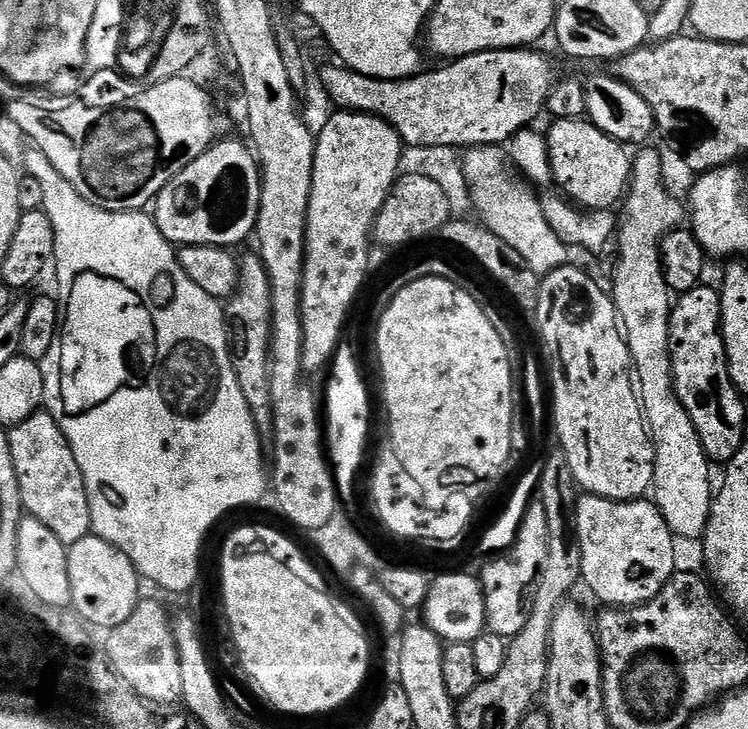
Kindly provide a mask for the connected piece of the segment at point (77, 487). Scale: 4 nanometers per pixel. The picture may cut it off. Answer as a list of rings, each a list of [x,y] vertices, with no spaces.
[[[47,410],[35,412],[26,422],[15,424],[7,429],[10,458],[14,458],[14,470],[18,474],[18,490],[20,500],[24,504],[27,515],[38,518],[42,526],[58,537],[58,542],[71,546],[74,542],[82,542],[92,532],[92,519],[90,518],[90,502],[86,494],[86,486],[82,478],[82,470],[74,458],[74,450],[70,450],[70,442],[66,442],[66,434],[54,422],[54,418]]]

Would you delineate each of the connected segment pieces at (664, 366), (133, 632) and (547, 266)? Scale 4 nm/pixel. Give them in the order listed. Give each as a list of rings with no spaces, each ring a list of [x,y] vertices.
[[[648,150],[637,151],[640,153],[637,156],[635,153],[632,160],[630,191],[622,204],[624,220],[622,216],[618,224],[620,265],[616,268],[616,281],[610,287],[610,295],[616,303],[616,315],[620,317],[624,340],[632,355],[634,380],[638,385],[640,407],[644,410],[644,422],[656,448],[651,486],[654,503],[660,509],[662,518],[666,518],[673,536],[681,541],[699,541],[712,513],[713,465],[674,386],[670,354],[670,318],[674,296],[668,291],[660,261],[660,241],[685,223],[686,208],[679,199],[669,195],[663,182],[660,152],[644,151]]]
[[[144,598],[137,604],[134,614],[126,618],[126,622],[122,622],[107,633],[108,663],[113,671],[126,682],[130,682],[138,695],[157,706],[179,705],[184,698],[182,662],[178,658],[172,621],[173,617],[168,616],[167,610],[158,601]]]
[[[503,147],[470,148],[463,153],[462,159],[469,194],[473,198],[479,223],[498,234],[498,238],[502,238],[506,246],[518,250],[526,266],[530,266],[530,270],[537,272],[541,278],[555,268],[569,263],[568,245],[563,244],[554,230],[550,230],[550,222],[546,222],[542,214],[537,193],[510,171],[510,161]]]

